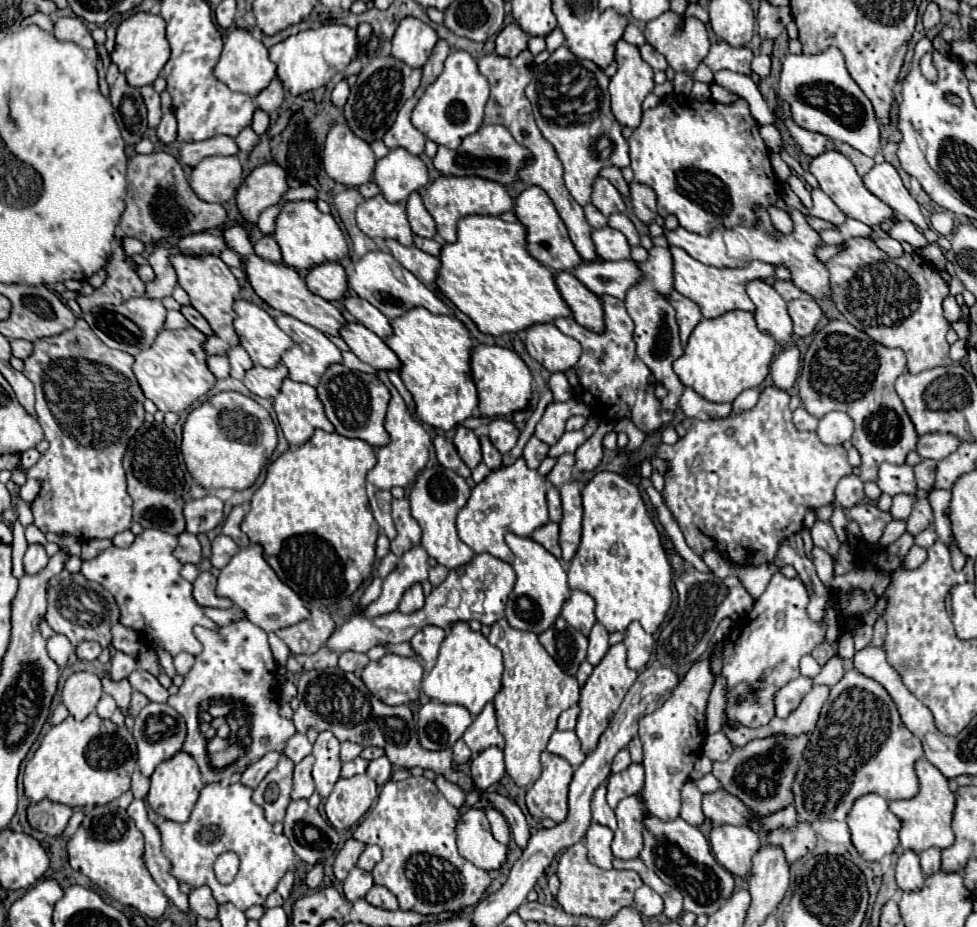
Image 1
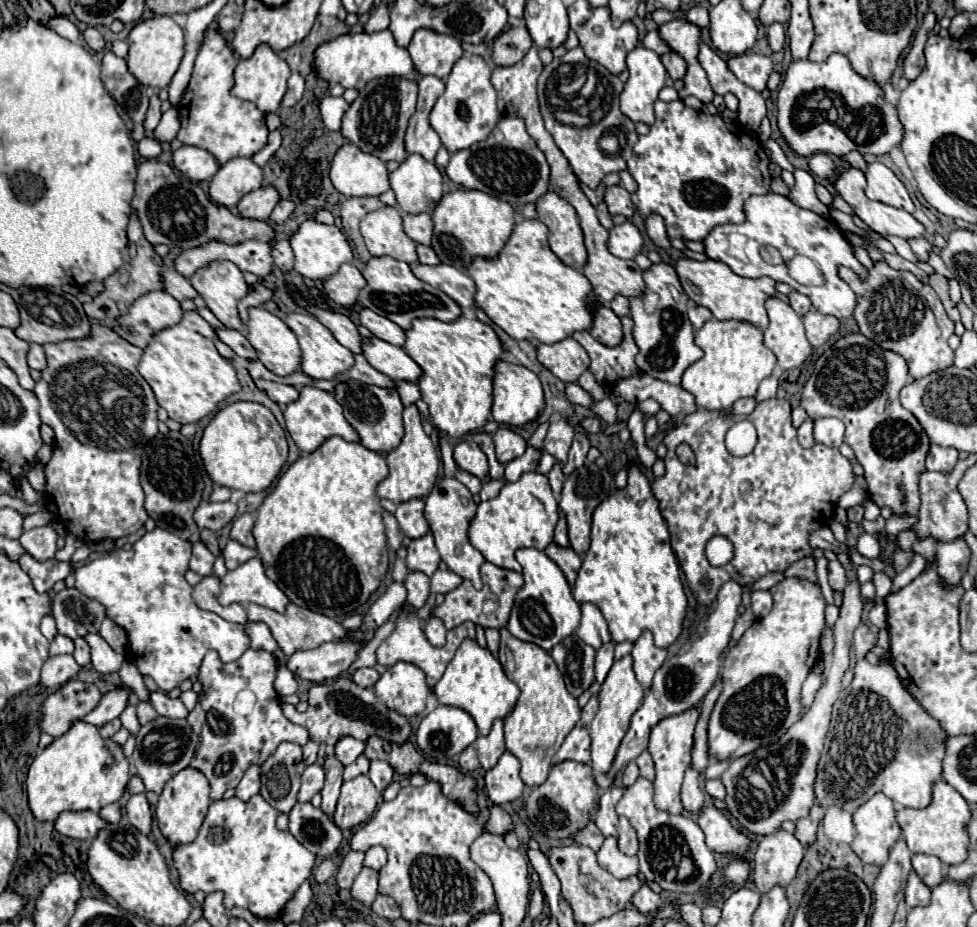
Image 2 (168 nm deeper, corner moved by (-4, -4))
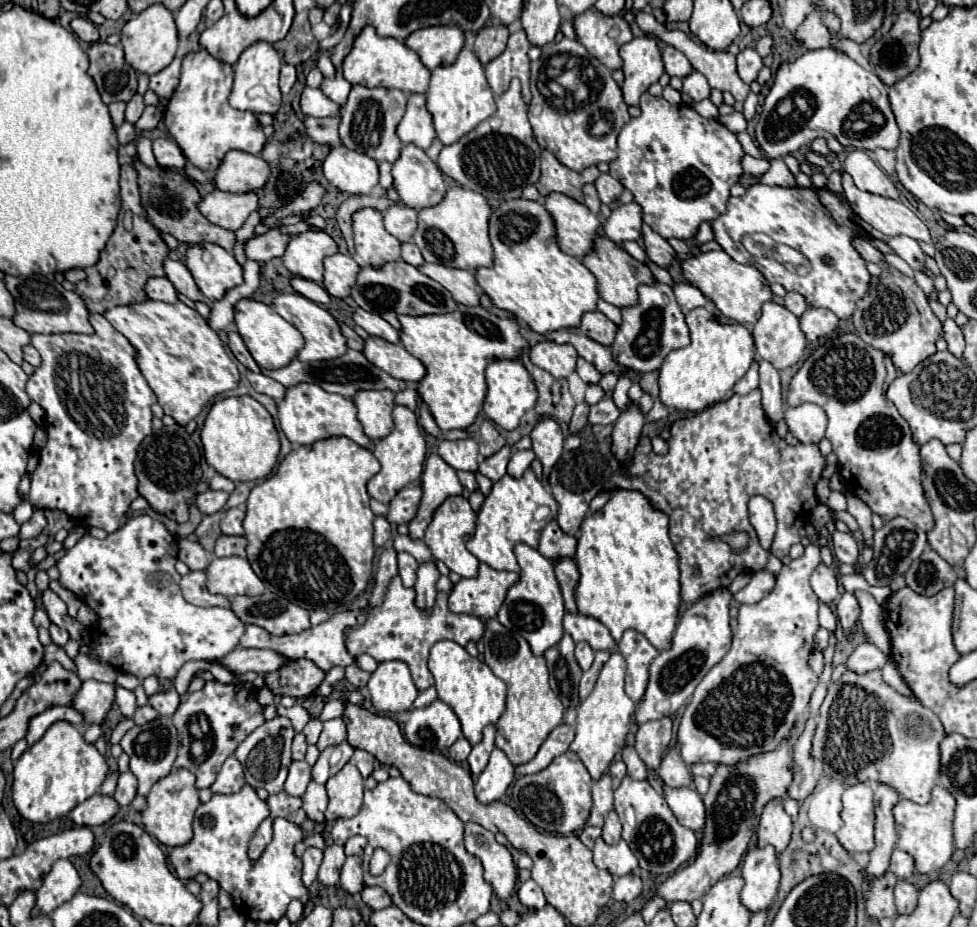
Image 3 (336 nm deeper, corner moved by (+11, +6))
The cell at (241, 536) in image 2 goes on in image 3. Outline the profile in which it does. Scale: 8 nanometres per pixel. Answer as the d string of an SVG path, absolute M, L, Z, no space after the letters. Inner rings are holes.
M239 506L239 508L231 508L227 510L225 518L221 520L221 532L223 534L229 534L229 536L243 536L243 518L245 518L245 510Z

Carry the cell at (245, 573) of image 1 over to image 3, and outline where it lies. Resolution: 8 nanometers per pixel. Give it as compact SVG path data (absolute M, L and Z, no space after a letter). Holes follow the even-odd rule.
M241 556L213 558L205 574L207 574L209 592L221 594L227 598L237 594L259 596L265 590L263 582L251 570L247 558L241 558Z

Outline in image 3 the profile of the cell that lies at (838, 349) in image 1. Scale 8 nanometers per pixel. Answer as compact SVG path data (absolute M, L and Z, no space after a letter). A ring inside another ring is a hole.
M857 334L837 336L803 362L789 384L787 404L813 402L825 410L829 420L825 438L839 458L839 472L849 492L855 492L883 522L903 516L923 532L929 532L935 520L923 494L920 446L913 441L905 418L886 396L889 384L897 376L890 356L865 344Z

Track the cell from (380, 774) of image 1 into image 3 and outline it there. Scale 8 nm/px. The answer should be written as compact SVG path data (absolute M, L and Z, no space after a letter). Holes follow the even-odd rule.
M355 750L351 762L359 768L359 772L361 772L363 778L371 776L371 772L373 772L373 768L375 768L375 758L373 758L369 752L365 752L365 750Z

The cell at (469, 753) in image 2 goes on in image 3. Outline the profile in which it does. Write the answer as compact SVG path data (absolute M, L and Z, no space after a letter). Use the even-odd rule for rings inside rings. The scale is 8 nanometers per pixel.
M459 738L459 740L449 748L451 760L455 760L455 762L459 762L459 764L467 760L469 752L471 752L471 744L469 744L465 738Z

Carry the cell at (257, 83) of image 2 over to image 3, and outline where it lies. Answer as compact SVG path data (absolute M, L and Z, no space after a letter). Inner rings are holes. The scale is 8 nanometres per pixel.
M257 42L241 54L233 70L235 70L235 84L229 96L229 104L237 110L251 110L253 114L261 114L261 112L277 114L281 106L281 92L279 92L281 56L277 50L267 42Z

